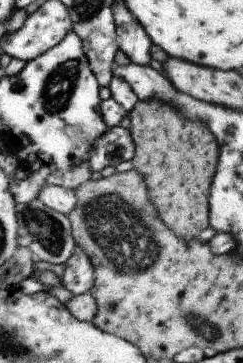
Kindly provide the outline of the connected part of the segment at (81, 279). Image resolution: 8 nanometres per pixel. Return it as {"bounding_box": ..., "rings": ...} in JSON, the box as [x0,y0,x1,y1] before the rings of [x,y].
{"bounding_box":[63,244,97,295],"rings":[[[77,244],[75,256],[65,264],[64,268],[63,284],[74,295],[91,293],[95,288],[97,272],[91,256],[85,252],[81,244]]]}

